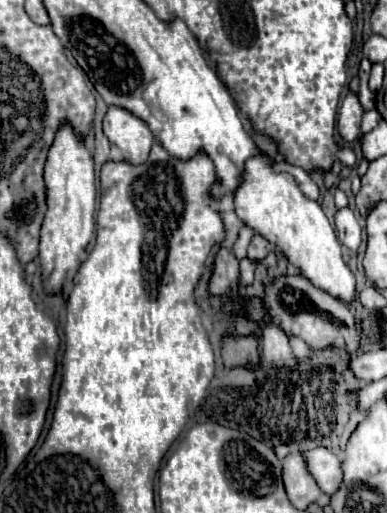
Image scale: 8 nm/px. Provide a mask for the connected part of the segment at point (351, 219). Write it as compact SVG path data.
M340 209L336 213L336 231L338 231L338 239L348 247L348 249L358 249L362 243L362 235L360 235L360 223L354 215L354 211Z

